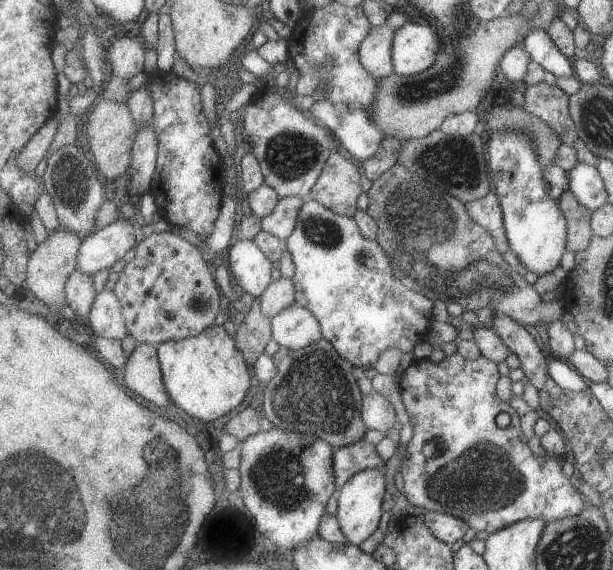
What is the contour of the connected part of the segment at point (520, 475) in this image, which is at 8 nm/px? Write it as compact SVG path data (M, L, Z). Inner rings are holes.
M454 353L442 363L436 363L431 358L415 360L402 374L402 398L415 431L407 445L401 467L405 480L405 498L411 506L460 517L475 532L485 531L489 535L526 519L538 517L552 522L554 519L578 515L584 509L584 498L562 473L561 459L550 455L537 457L528 447L522 434L521 416L499 392L502 376L497 364L483 354L475 360L468 360L460 353ZM502 412L511 418L511 424L505 429L496 423L496 417Z

